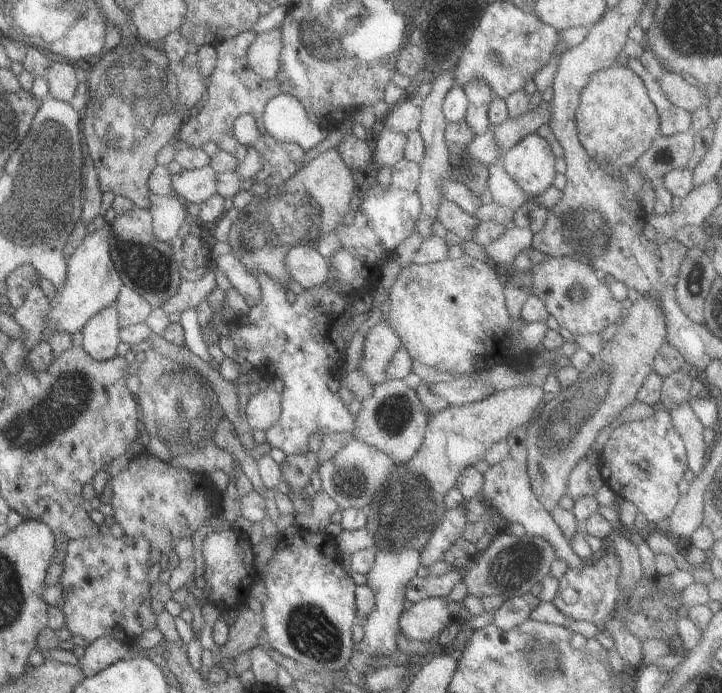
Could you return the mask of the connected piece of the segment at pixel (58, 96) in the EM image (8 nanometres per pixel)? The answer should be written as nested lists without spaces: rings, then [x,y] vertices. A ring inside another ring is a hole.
[[[52,62],[45,68],[43,76],[47,81],[47,99],[68,103],[73,98],[78,82],[69,62]]]

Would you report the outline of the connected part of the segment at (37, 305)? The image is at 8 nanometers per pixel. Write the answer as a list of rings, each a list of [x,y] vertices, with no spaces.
[[[31,284],[26,296],[12,314],[13,320],[25,332],[23,336],[24,351],[33,348],[41,338],[41,330],[45,328],[45,316],[49,310],[49,299],[45,297],[39,285]]]

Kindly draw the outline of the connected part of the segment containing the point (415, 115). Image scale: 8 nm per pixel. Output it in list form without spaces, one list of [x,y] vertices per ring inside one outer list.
[[[403,98],[389,106],[387,115],[382,119],[381,129],[387,128],[391,132],[406,136],[409,132],[417,131],[419,122],[421,122],[420,108],[413,105],[409,98]]]

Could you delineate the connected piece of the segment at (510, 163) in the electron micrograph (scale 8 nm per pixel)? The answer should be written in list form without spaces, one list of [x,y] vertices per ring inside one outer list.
[[[541,131],[527,134],[502,153],[497,162],[525,196],[535,197],[552,185],[554,160],[549,138]]]

